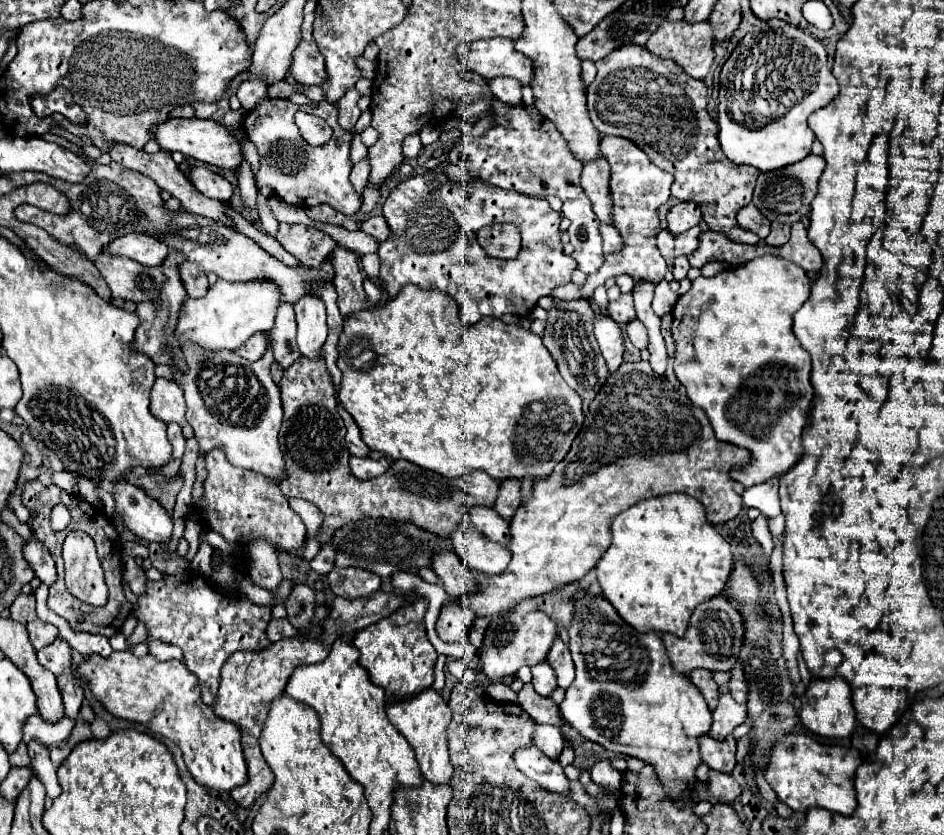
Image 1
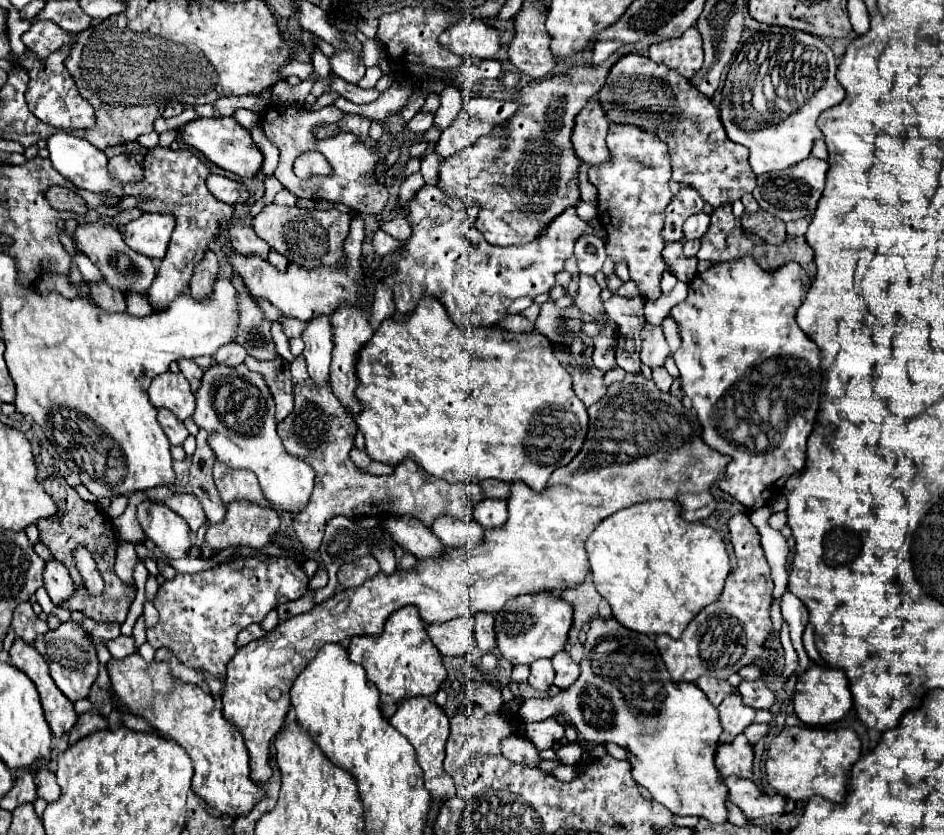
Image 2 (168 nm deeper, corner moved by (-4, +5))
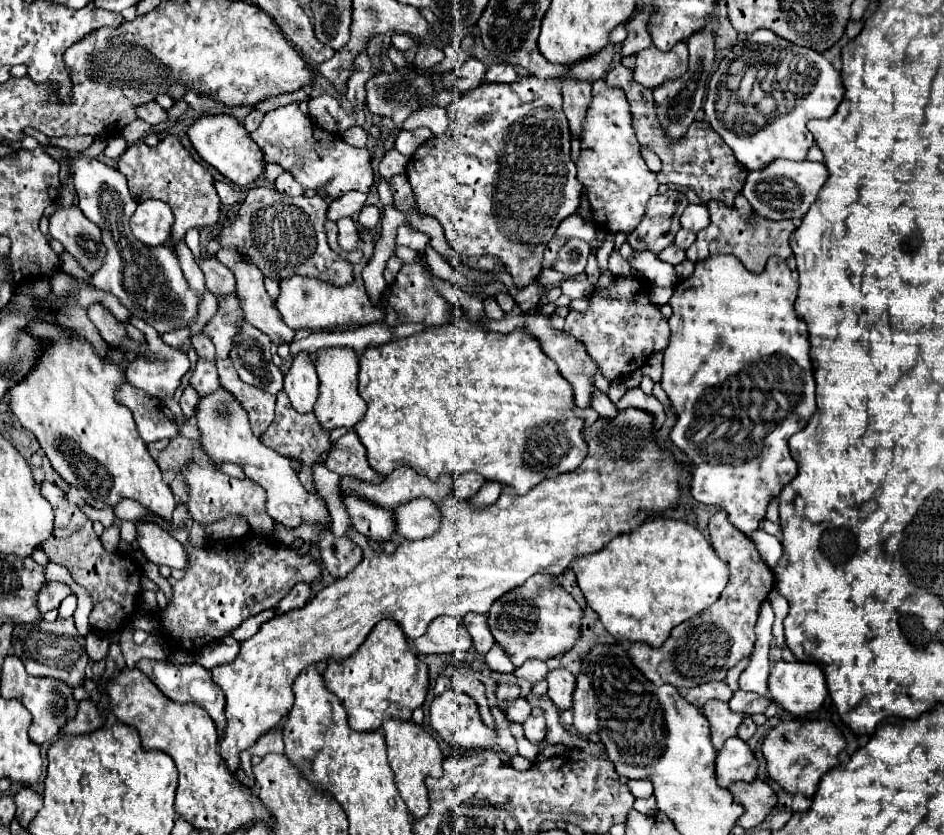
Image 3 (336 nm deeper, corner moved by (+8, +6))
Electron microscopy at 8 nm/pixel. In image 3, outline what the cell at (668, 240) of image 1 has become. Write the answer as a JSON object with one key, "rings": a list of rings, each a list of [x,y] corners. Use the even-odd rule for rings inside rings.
{"rings":[[[669,245],[665,251],[661,251],[659,257],[661,257],[663,261],[671,263],[671,265],[679,265],[679,263],[685,261],[685,249],[681,249],[681,247],[677,247],[677,245]]]}

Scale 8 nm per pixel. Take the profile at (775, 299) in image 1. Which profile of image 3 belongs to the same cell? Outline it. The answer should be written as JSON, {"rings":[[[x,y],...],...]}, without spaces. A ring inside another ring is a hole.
{"rings":[[[717,255],[717,257],[695,263],[693,275],[675,285],[673,297],[669,301],[669,305],[673,307],[673,317],[669,319],[673,335],[671,335],[667,349],[663,351],[663,379],[661,379],[661,387],[669,395],[671,405],[677,413],[677,423],[671,429],[669,437],[677,445],[677,449],[687,457],[687,461],[691,465],[691,473],[693,473],[691,495],[693,495],[693,499],[699,503],[705,503],[705,505],[723,507],[729,513],[731,523],[743,533],[753,533],[759,529],[759,523],[765,517],[767,505],[775,497],[779,497],[781,489],[797,475],[797,463],[793,461],[787,443],[789,443],[789,437],[793,433],[801,431],[807,425],[807,421],[811,419],[811,415],[815,413],[815,379],[813,379],[813,365],[811,365],[811,357],[809,357],[807,325],[803,319],[799,319],[799,315],[795,313],[795,307],[793,307],[795,299],[797,299],[797,287],[799,285],[793,279],[791,269],[779,257],[769,257],[769,261],[761,273],[751,273],[741,265],[741,261],[737,261],[737,257]]]}

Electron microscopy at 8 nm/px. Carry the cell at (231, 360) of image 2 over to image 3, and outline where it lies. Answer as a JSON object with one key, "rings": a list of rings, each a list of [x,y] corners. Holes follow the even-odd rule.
{"rings":[[[199,359],[195,371],[193,371],[191,379],[189,379],[189,385],[197,391],[199,399],[209,395],[209,393],[215,393],[219,389],[219,377],[217,377],[215,363]]]}

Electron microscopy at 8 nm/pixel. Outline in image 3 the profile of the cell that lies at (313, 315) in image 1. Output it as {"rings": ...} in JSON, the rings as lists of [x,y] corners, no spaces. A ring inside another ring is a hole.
{"rings":[[[297,353],[291,371],[285,375],[285,393],[289,395],[291,407],[299,413],[311,413],[319,393],[319,379],[307,353]]]}

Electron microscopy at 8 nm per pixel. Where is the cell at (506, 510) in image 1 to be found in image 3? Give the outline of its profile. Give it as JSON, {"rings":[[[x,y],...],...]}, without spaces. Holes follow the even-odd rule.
{"rings":[[[477,473],[455,475],[455,493],[461,499],[471,499],[481,489],[483,483],[485,483],[485,479],[481,475],[477,475]]]}

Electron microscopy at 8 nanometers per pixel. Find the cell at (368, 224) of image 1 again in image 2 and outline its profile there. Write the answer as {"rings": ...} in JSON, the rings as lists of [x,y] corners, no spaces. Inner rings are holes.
{"rings":[[[397,216],[397,218],[389,220],[389,222],[381,222],[381,230],[391,234],[393,238],[397,238],[399,242],[403,242],[405,238],[411,236],[411,228],[409,228],[405,216]]]}

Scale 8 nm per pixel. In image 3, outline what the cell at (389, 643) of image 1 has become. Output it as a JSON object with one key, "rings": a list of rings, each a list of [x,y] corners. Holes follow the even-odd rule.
{"rings":[[[381,621],[361,647],[343,661],[329,661],[323,673],[325,687],[339,697],[347,711],[347,721],[353,731],[377,731],[385,719],[411,719],[411,713],[423,705],[429,675],[427,665],[421,663],[409,649],[409,641],[395,621]]]}

